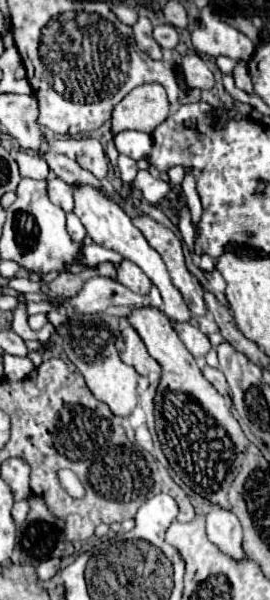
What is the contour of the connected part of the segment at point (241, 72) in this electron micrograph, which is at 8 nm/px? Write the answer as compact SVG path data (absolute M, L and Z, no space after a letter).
M238 62L238 66L236 66L236 72L234 72L234 82L236 82L236 86L240 88L240 90L244 90L244 92L248 92L248 94L254 94L254 88L252 88L252 80L250 80L250 76L248 76L248 68L246 68L246 62Z

